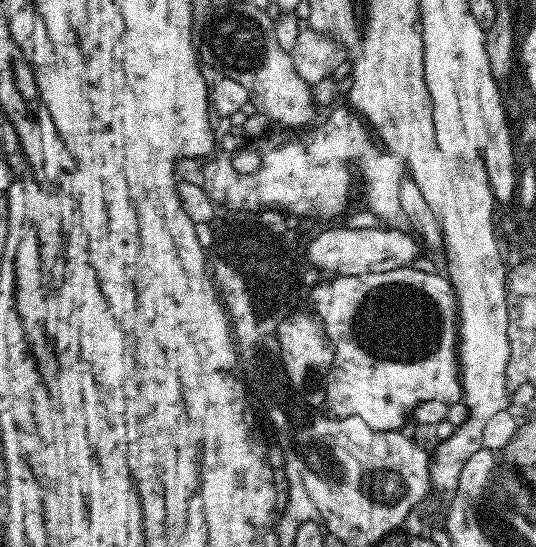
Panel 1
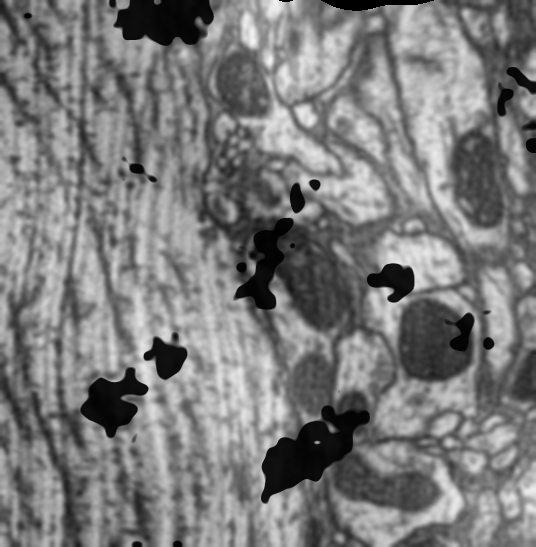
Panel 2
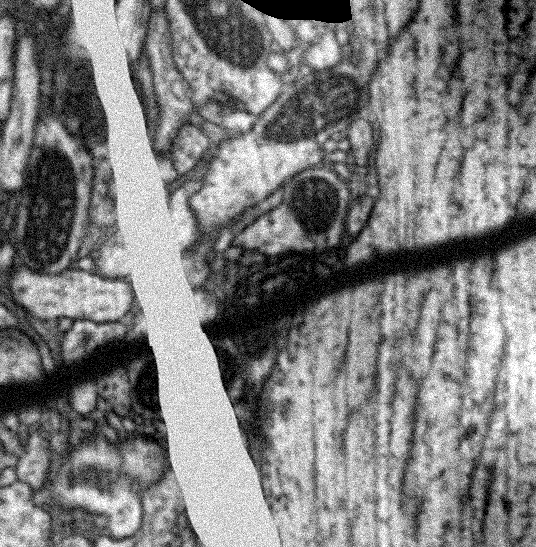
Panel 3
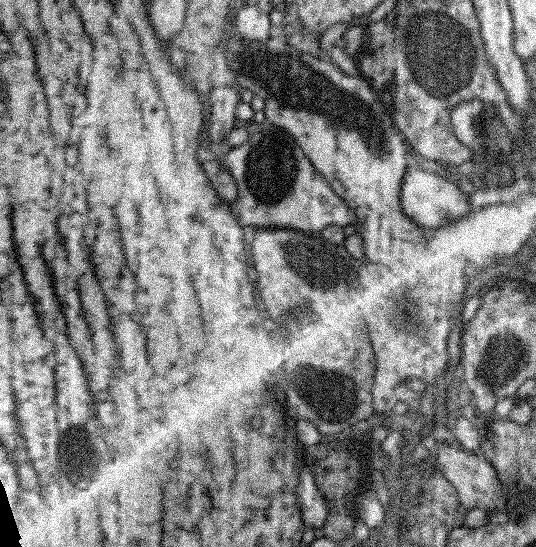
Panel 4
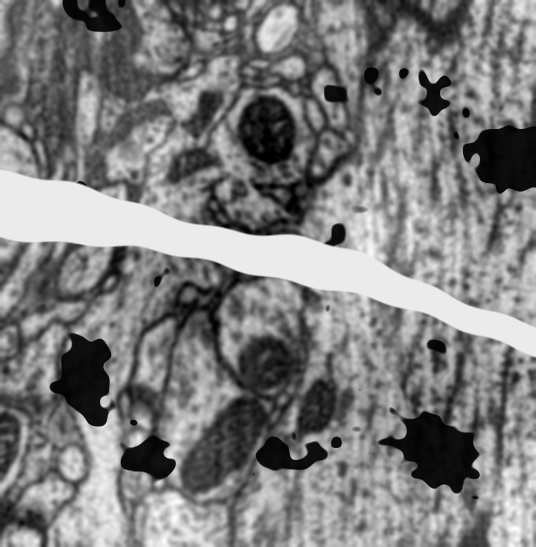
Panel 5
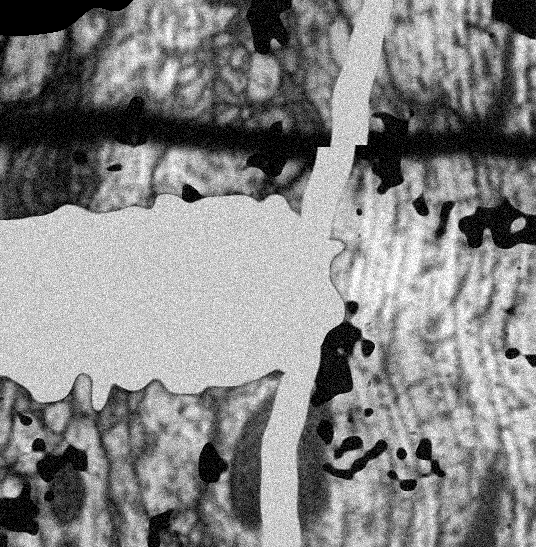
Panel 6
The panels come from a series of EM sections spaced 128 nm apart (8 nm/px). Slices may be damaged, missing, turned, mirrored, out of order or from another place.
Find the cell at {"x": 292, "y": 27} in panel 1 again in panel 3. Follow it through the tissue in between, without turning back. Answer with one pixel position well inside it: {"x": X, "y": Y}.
{"x": 280, "y": 30}

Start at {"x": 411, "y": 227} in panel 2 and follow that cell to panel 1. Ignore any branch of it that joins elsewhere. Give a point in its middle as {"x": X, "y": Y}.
{"x": 364, "y": 221}

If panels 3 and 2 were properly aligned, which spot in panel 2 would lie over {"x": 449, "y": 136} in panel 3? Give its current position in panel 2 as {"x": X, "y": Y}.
{"x": 106, "y": 119}

